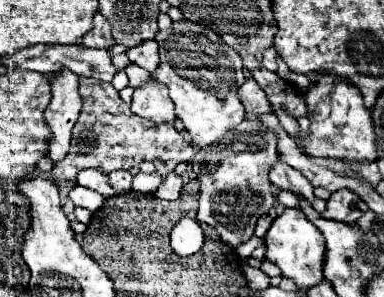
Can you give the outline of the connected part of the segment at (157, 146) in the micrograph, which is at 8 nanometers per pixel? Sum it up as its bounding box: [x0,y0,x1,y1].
[71,77,193,175]

